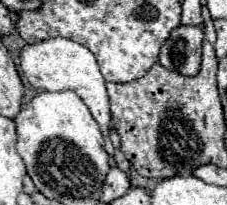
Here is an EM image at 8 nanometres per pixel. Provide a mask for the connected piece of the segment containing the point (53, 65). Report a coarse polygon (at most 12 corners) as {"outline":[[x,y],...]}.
{"outline":[[64,39],[26,45],[34,89],[70,89],[109,138],[110,101],[94,55]]}

